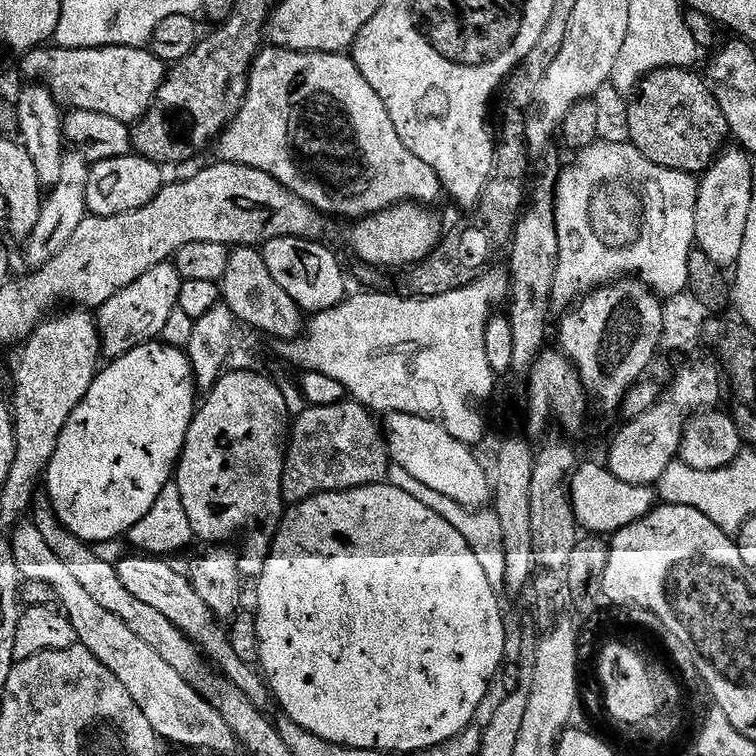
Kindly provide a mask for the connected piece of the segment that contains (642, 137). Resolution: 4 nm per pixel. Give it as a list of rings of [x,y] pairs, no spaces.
[[[663,68],[651,72],[634,99],[628,108],[627,139],[650,162],[670,170],[703,174],[725,151],[730,140],[726,114],[722,114],[707,79],[696,70]]]

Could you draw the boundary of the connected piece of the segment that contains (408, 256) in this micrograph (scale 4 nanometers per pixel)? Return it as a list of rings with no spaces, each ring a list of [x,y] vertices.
[[[415,202],[395,204],[372,216],[365,216],[351,225],[348,244],[364,264],[372,268],[404,268],[415,266],[428,259],[446,235],[446,227],[431,207]]]

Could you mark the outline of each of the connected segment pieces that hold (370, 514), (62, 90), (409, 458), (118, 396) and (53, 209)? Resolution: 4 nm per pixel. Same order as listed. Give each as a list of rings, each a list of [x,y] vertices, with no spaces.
[[[390,482],[367,484],[361,488],[351,488],[345,492],[323,492],[317,496],[306,498],[301,504],[291,505],[285,511],[284,520],[280,524],[280,529],[276,531],[276,537],[272,539],[272,553],[258,578],[257,584],[260,585],[256,588],[254,619],[258,642],[261,646],[259,667],[262,669],[262,675],[271,689],[275,703],[278,708],[280,704],[281,710],[284,711],[281,713],[287,719],[298,722],[298,726],[310,730],[310,734],[314,734],[318,738],[326,738],[335,744],[345,744],[348,748],[369,748],[370,750],[378,750],[381,754],[388,754],[388,752],[416,752],[416,754],[423,754],[428,748],[433,748],[450,738],[454,738],[459,732],[469,728],[475,721],[472,719],[475,718],[476,711],[480,708],[480,703],[487,698],[488,687],[491,686],[492,679],[494,681],[497,679],[498,673],[506,660],[504,651],[508,648],[508,632],[504,629],[504,612],[500,609],[499,598],[496,597],[499,596],[498,589],[486,578],[486,573],[482,570],[482,565],[478,563],[474,550],[470,550],[466,538],[462,538],[462,534],[458,534],[458,530],[454,530],[454,526],[450,526],[450,522],[446,522],[446,518],[434,514],[434,510],[430,510],[430,506],[422,506],[422,502],[418,502],[418,498],[410,498],[410,494],[406,494],[406,490],[398,490],[398,486],[394,486]]]
[[[41,46],[22,61],[25,81],[46,82],[64,110],[90,110],[110,114],[118,122],[135,125],[147,116],[166,75],[166,65],[147,47],[62,48]]]
[[[389,412],[383,417],[382,431],[388,442],[388,455],[395,467],[406,470],[413,478],[418,478],[422,486],[446,494],[458,506],[480,510],[491,501],[494,491],[490,476],[484,473],[482,465],[469,445],[458,442],[454,434],[446,431],[438,422],[418,418],[414,414]]]
[[[153,342],[115,357],[105,368],[103,365],[86,390],[86,398],[70,414],[70,422],[58,438],[58,450],[48,463],[46,495],[64,528],[91,545],[127,537],[128,531],[150,514],[158,494],[173,479],[197,407],[198,389],[187,351]]]
[[[65,151],[62,175],[59,176],[58,184],[45,195],[42,214],[38,214],[38,223],[34,226],[34,230],[26,242],[28,260],[32,263],[33,269],[40,268],[46,262],[50,262],[50,258],[54,258],[58,254],[58,250],[62,250],[62,246],[66,246],[66,242],[70,242],[74,230],[78,230],[78,226],[82,226],[84,217],[89,215],[86,202],[89,167],[89,157],[83,151]]]

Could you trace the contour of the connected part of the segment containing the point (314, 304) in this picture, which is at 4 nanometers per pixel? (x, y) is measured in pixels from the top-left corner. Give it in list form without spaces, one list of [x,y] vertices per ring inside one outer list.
[[[283,236],[282,238],[274,238],[269,244],[263,245],[262,248],[266,270],[270,270],[270,278],[274,278],[274,282],[278,282],[278,286],[282,286],[282,290],[286,290],[286,294],[290,294],[290,298],[294,298],[294,302],[305,314],[325,312],[334,306],[338,306],[346,299],[344,272],[340,269],[335,254],[330,249],[323,248],[322,245],[323,243],[303,240],[297,236]]]

